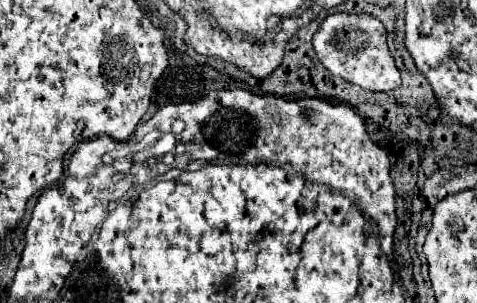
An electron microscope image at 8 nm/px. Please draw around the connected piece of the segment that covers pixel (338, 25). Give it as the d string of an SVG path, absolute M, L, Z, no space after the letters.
M366 12L332 14L324 18L318 32L312 36L312 44L318 60L334 76L340 76L364 90L388 92L400 86L400 70L388 50L386 36L386 26Z

